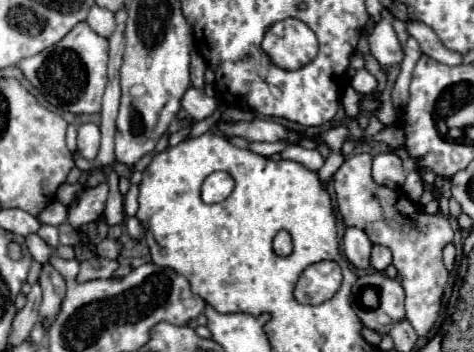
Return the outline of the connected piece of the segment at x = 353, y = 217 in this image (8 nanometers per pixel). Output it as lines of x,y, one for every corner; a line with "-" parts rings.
357,153
347,157
335,173
337,205
343,215
345,227
363,229
373,243
387,245
393,251
393,263
397,267
397,281
405,289
407,319
415,327
417,335
427,335
437,319
441,307
441,295
447,285
449,273
443,265
443,247
453,241
453,229
441,215
425,215
417,211
403,193
381,187
371,179
371,155

